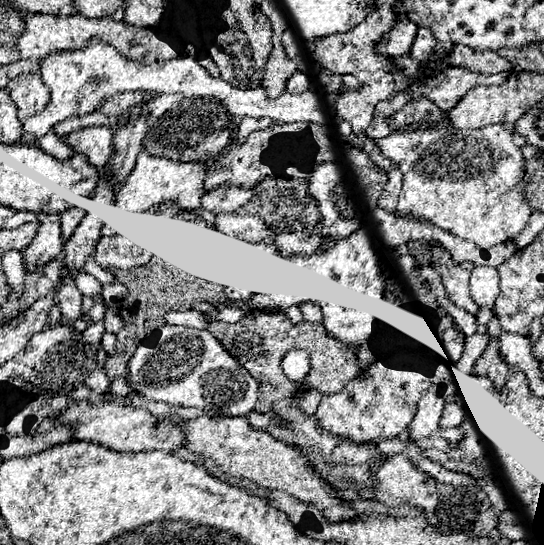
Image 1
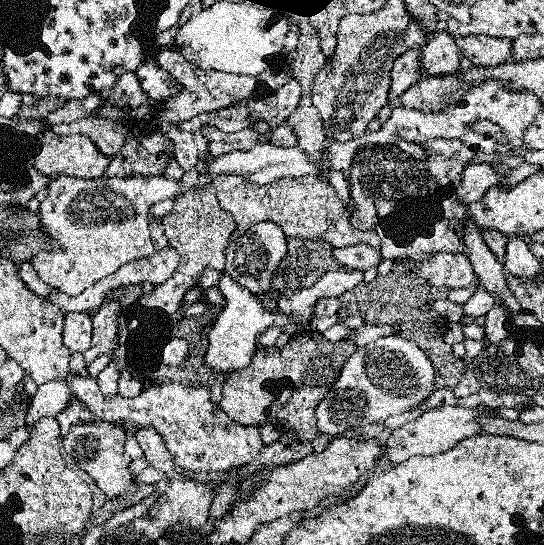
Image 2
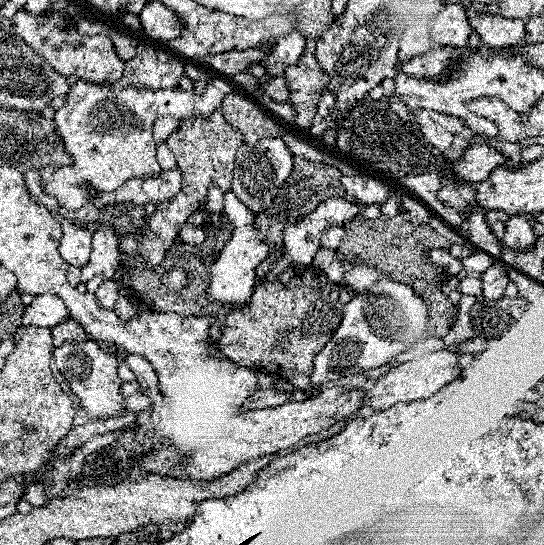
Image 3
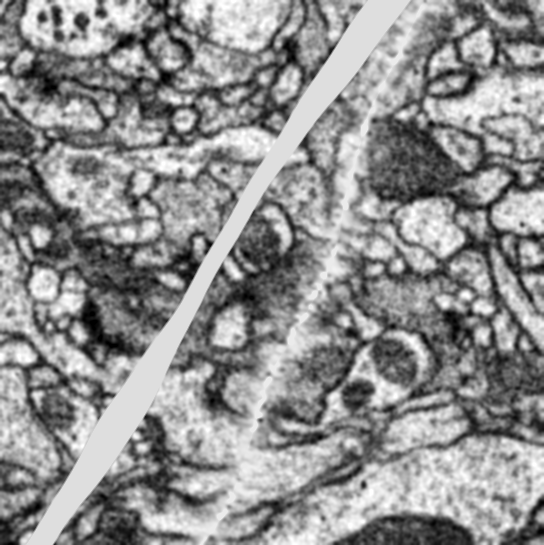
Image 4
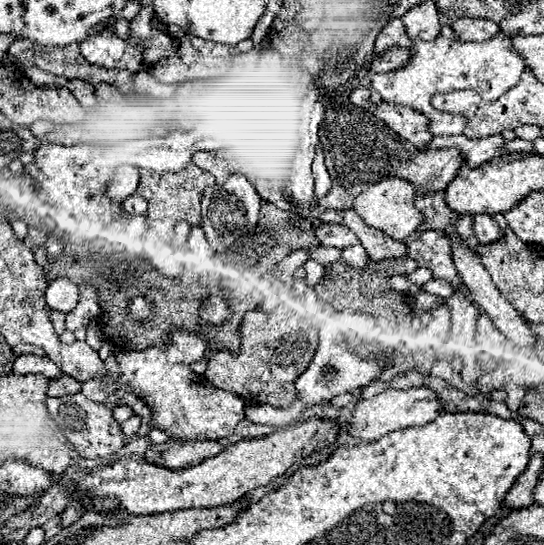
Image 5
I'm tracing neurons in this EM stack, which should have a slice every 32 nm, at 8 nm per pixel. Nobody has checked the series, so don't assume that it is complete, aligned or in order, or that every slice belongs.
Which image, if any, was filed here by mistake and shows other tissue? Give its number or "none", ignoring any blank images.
none

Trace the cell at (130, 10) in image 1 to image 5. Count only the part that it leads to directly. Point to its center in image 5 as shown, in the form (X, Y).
(422, 21)

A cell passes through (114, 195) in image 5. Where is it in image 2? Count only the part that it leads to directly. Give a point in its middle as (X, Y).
(158, 209)

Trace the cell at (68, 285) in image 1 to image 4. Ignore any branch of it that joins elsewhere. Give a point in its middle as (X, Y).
(505, 327)

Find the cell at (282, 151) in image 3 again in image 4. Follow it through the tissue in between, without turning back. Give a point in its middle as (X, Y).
(260, 238)

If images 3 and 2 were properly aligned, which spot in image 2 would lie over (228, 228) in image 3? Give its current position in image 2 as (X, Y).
(224, 301)

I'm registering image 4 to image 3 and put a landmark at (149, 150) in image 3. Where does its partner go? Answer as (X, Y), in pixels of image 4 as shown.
(128, 199)

